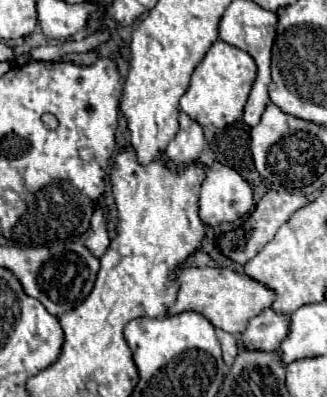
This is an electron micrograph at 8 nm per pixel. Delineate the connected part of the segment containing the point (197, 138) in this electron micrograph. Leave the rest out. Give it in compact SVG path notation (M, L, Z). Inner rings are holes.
M179 113L179 131L167 145L167 161L169 165L179 171L181 167L199 161L199 155L203 151L205 137L203 137L203 127L191 119L187 113Z

